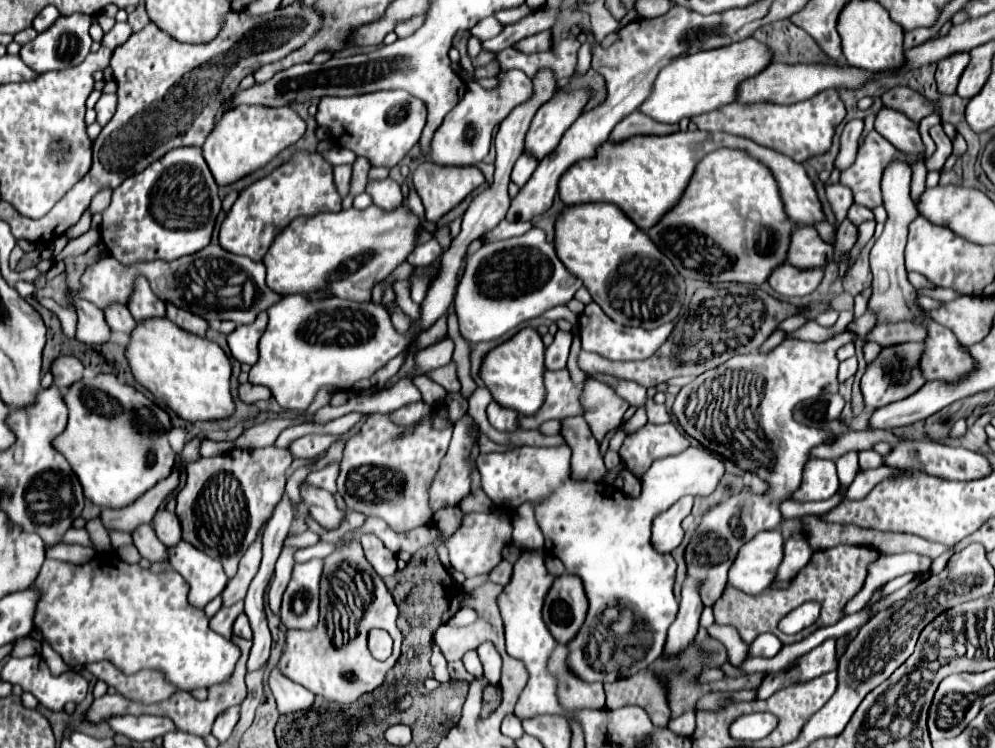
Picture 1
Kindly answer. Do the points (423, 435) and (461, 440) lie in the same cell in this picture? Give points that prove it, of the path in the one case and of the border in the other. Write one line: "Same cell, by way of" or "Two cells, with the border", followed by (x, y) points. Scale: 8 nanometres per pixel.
Two cells, with the border (434, 512), (429, 507), (429, 487), (432, 485), (437, 471), (440, 469), (441, 461), (447, 454), (450, 440), (452, 439), (452, 428)

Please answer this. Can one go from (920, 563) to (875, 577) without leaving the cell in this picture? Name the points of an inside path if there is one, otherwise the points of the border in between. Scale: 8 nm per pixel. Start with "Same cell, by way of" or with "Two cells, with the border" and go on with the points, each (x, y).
Same cell, by way of (898, 565)

